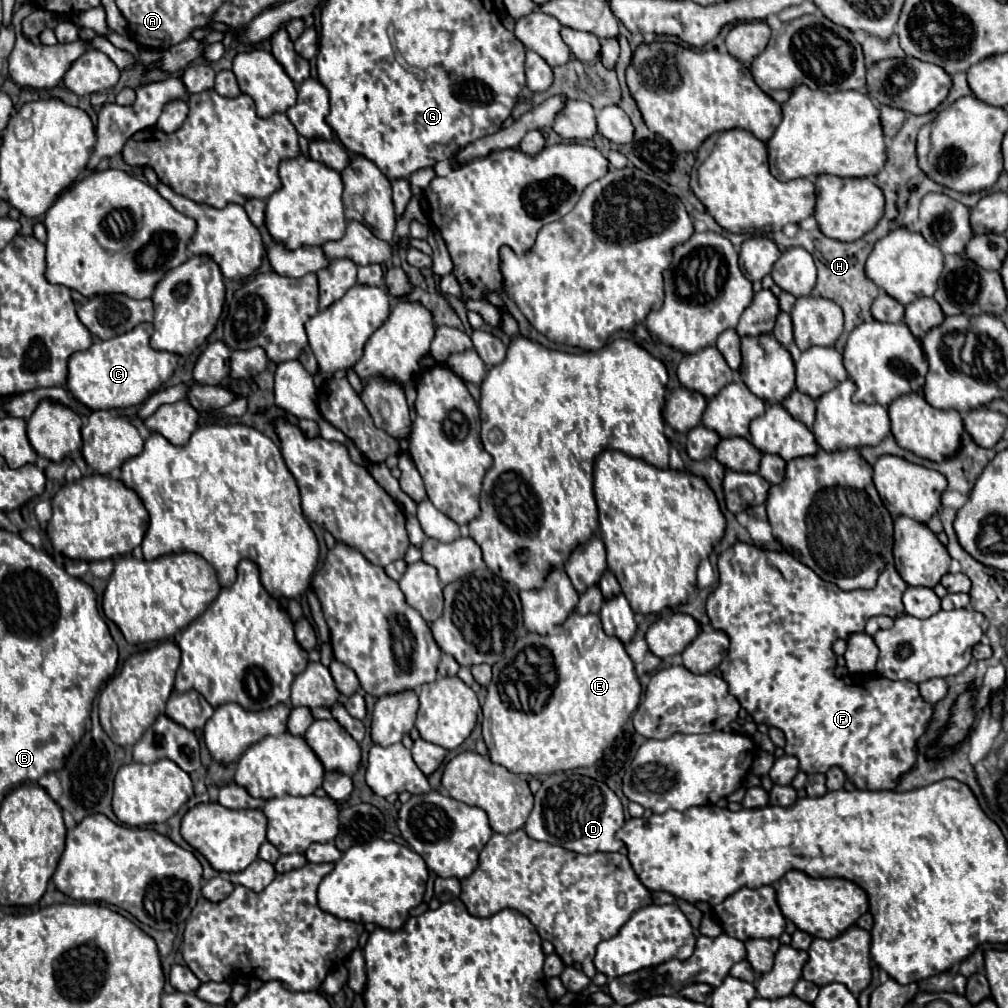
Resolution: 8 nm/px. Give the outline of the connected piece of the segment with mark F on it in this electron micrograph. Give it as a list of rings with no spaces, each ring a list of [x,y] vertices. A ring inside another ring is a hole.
[[[734,543],[720,555],[718,571],[720,581],[708,595],[706,609],[712,627],[730,637],[730,651],[718,669],[738,703],[756,723],[784,731],[784,753],[800,761],[800,771],[810,775],[840,767],[856,789],[894,789],[898,777],[914,765],[916,741],[932,717],[932,705],[920,697],[918,685],[912,681],[892,681],[878,673],[836,677],[836,655],[832,651],[836,639],[862,633],[870,617],[888,615],[896,619],[904,613],[902,593],[908,585],[894,565],[886,565],[874,589],[842,591],[838,585],[820,579],[810,567],[786,551],[766,551],[750,543]]]

